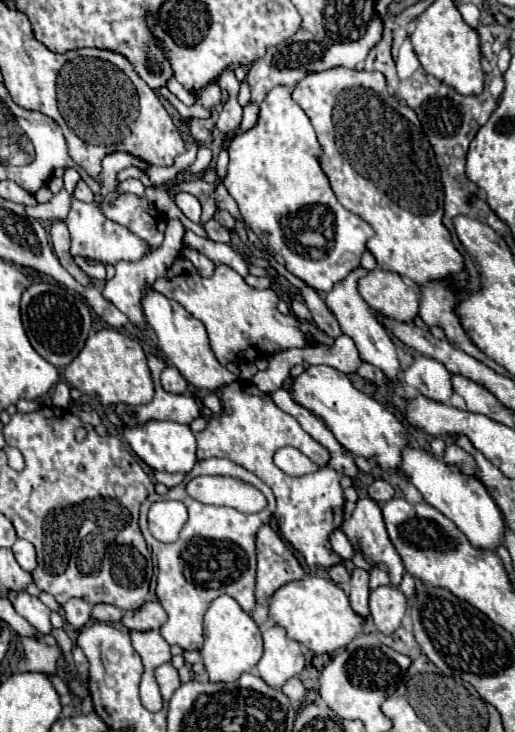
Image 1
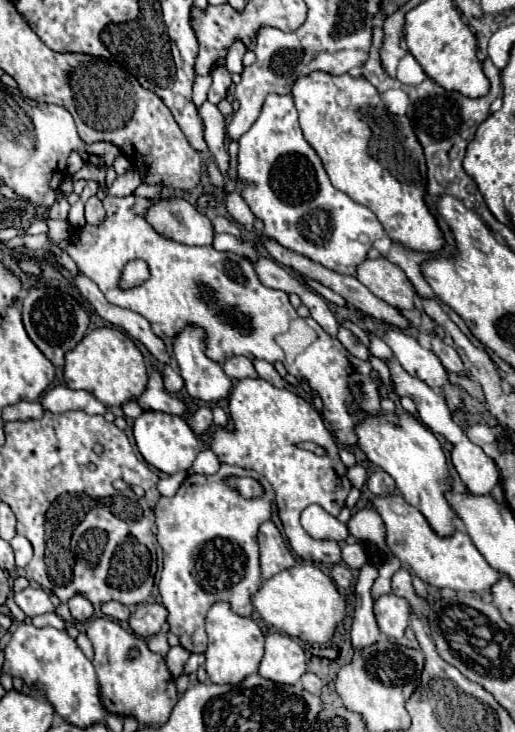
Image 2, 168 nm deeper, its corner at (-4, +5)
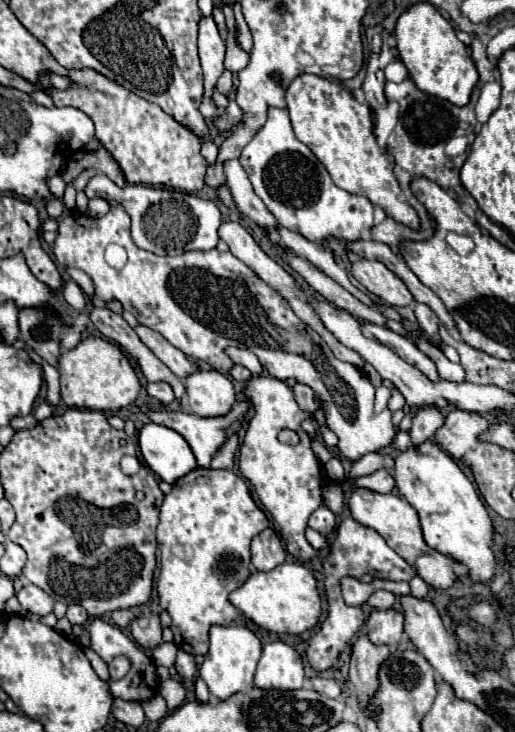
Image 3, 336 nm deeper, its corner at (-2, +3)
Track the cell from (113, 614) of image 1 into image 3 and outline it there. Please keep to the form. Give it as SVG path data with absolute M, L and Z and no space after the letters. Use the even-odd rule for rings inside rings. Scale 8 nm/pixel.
M115 610L115 612L113 612L113 622L115 622L119 628L129 626L133 618L135 618L135 614L133 614L131 610Z

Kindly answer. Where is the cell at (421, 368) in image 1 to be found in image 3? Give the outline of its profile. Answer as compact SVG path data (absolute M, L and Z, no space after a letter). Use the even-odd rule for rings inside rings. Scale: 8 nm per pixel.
M363 322L361 330L367 338L379 340L381 344L385 344L393 352L397 352L405 362L419 368L431 382L439 380L439 374L437 374L437 368L435 368L433 360L429 356L425 356L409 338L403 338L403 336L391 332L389 328L381 328L381 326L375 326L371 322Z

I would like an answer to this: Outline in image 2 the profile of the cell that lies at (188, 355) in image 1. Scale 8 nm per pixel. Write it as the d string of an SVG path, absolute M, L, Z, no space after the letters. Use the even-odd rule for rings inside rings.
M189 324L187 328L181 328L181 332L177 332L173 336L175 360L179 364L179 372L181 372L183 380L185 380L185 388L187 388L189 396L205 400L205 402L219 402L219 400L229 396L229 390L233 388L233 382L223 372L221 364L217 364L215 360L207 358L205 348L207 348L207 336L205 336L203 328L195 328L195 326Z

